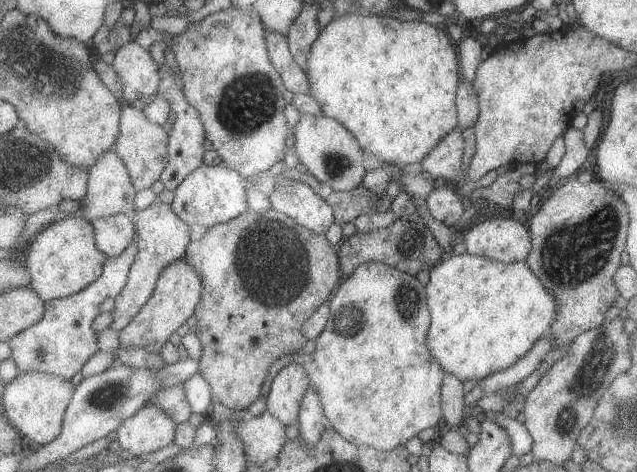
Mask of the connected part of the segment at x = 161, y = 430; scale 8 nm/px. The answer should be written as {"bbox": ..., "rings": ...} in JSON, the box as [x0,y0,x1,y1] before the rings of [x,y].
{"bbox":[117,404,178,455],"rings":[[[157,404],[145,406],[117,431],[122,448],[133,455],[155,453],[178,438],[177,420]]]}

